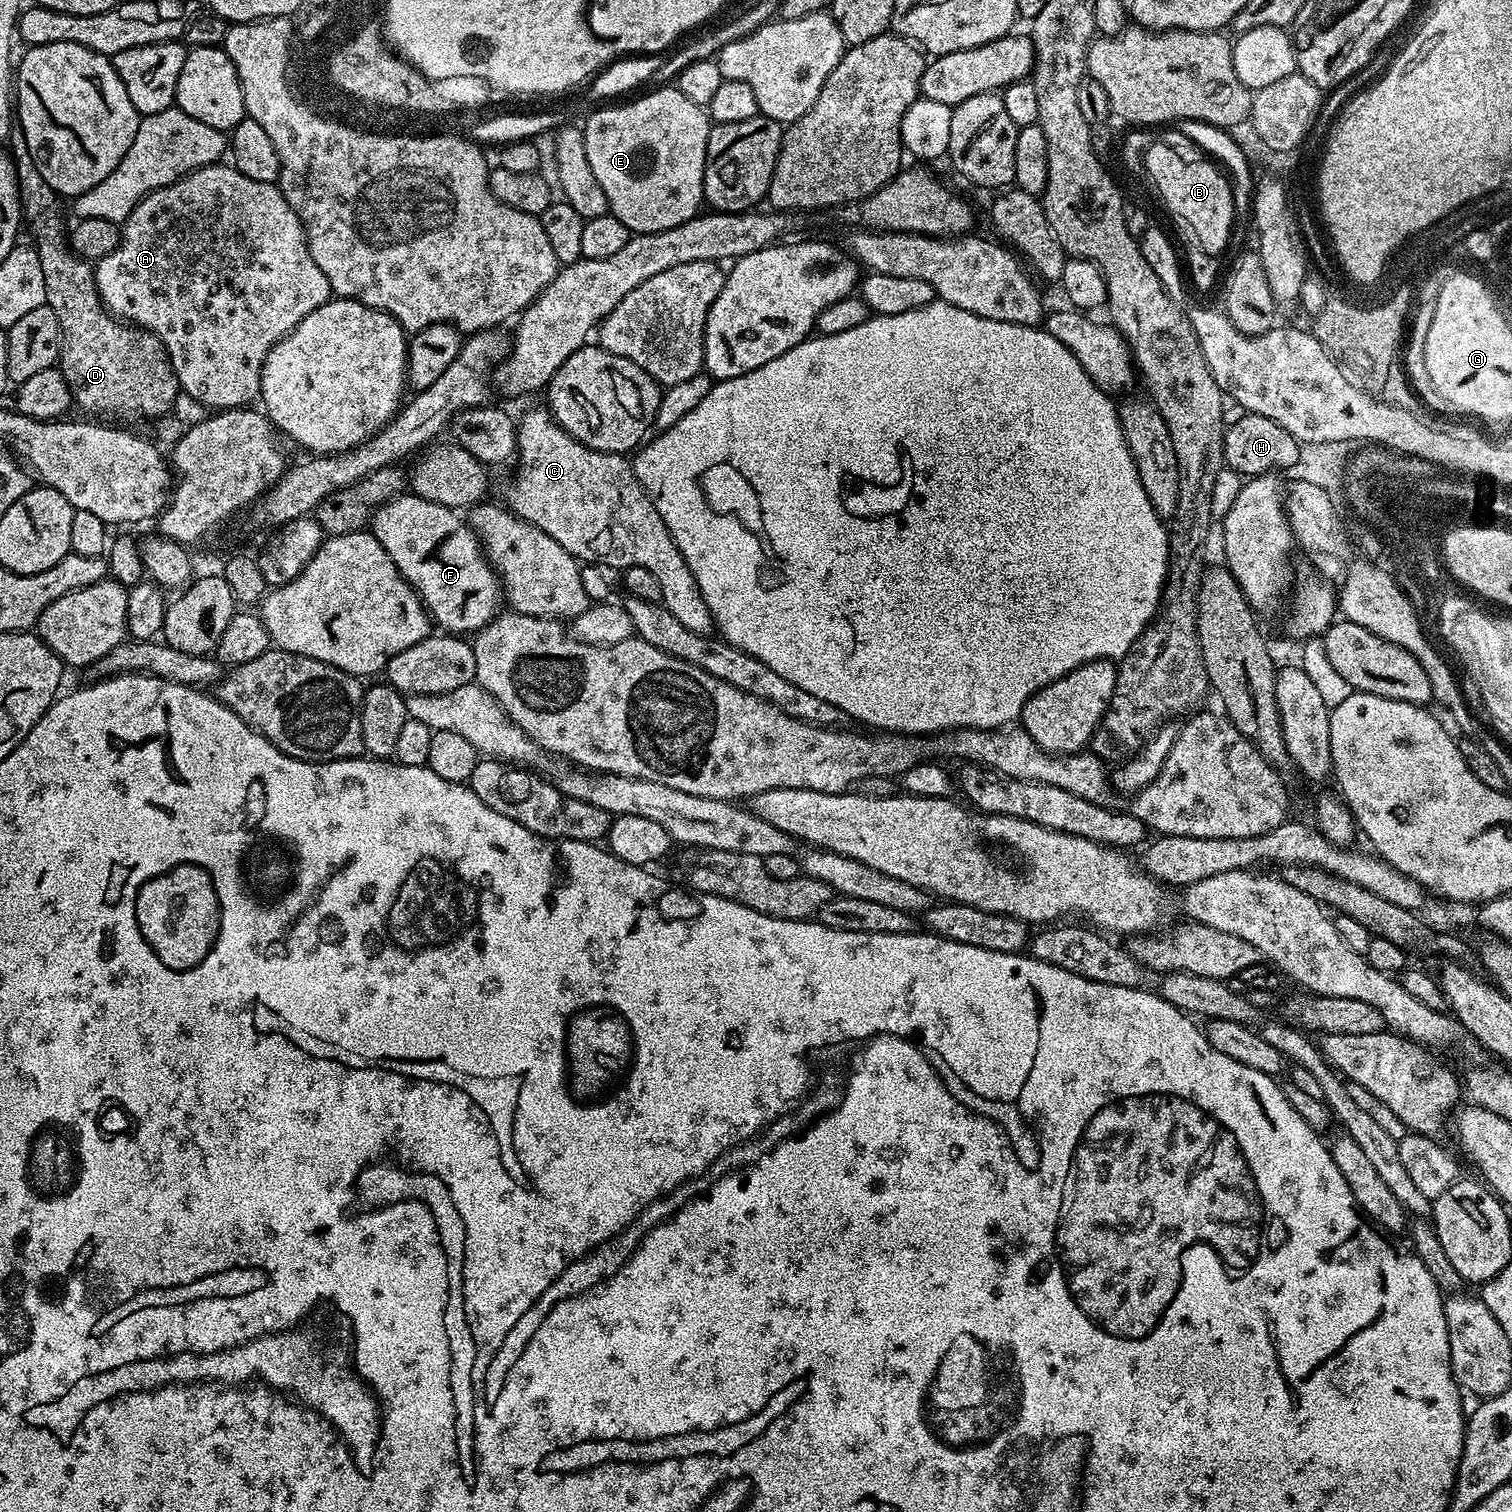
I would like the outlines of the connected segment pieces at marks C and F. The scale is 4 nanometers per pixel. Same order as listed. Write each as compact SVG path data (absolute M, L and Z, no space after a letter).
M544 406L519 417L516 451L520 465L516 468L516 484L509 486L506 501L511 511L526 523L550 534L550 538L554 538L554 542L558 542L558 546L565 548L577 561L599 562L608 570L634 566L650 570L662 589L660 604L663 608L670 610L670 614L674 614L686 630L694 630L694 634L707 636L713 631L714 621L706 606L706 598L702 598L702 590L698 590L698 582L694 574L690 574L690 566L686 566L674 538L670 538L670 530L666 530L666 522L662 522L662 514L658 514L648 491L638 482L627 455L599 452L578 442L552 419L552 413Z
M401 494L373 514L370 531L374 538L378 538L382 550L390 554L405 582L420 597L431 623L440 627L437 629L448 634L475 634L498 615L500 600L502 604L502 585L480 546L479 536L472 531L469 521L460 520L460 516L459 511L423 500L420 496Z

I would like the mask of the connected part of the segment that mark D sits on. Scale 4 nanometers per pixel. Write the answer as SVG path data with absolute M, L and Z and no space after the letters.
M13 131L10 155L19 178L23 215L34 226L34 247L38 251L46 285L46 305L57 315L61 333L57 367L70 386L75 407L88 412L113 412L116 416L145 416L156 420L176 404L181 395L177 372L155 335L126 322L117 322L103 307L97 292L95 269L66 247L62 224L56 212L58 194L34 166L26 138Z

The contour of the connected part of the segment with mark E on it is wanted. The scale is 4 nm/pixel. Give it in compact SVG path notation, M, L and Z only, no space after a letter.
M660 86L657 92L648 92L645 96L640 96L637 100L630 101L629 104L620 104L617 108L600 108L588 121L582 124L587 161L590 162L590 168L594 172L599 185L602 186L603 193L606 194L611 215L616 216L618 222L625 224L629 233L632 234L661 232L662 230L670 230L674 226L682 226L682 222L697 216L705 203L704 167L706 166L710 117L701 105L690 102L690 98L686 98L686 94L682 94L679 88L675 86L662 87L666 86Z

